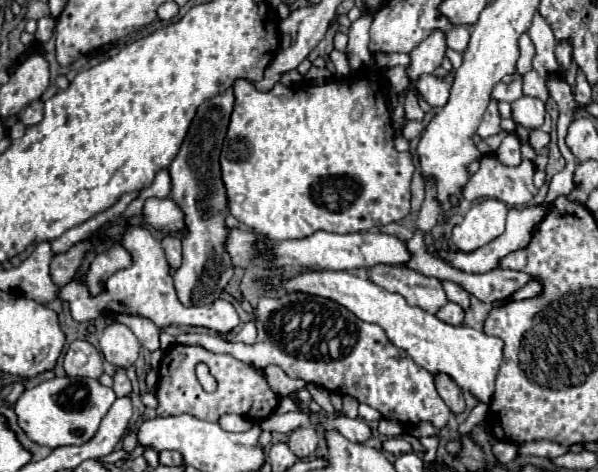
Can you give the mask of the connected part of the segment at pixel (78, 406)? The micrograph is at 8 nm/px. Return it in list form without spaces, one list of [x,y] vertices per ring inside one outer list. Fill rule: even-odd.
[[[54,378],[42,382],[30,390],[24,390],[16,402],[16,414],[20,428],[30,440],[58,448],[58,446],[80,446],[94,438],[100,420],[106,416],[108,408],[116,400],[112,388],[102,386],[98,380],[90,378]]]

